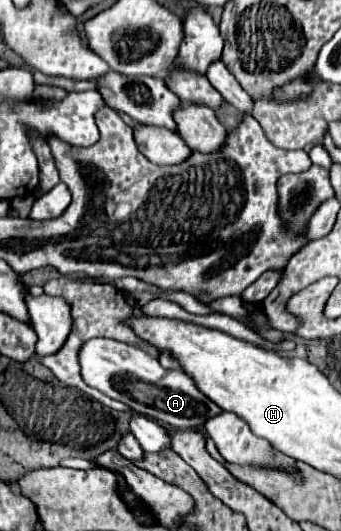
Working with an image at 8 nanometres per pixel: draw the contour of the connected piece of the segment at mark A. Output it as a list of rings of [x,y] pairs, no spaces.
[[[106,337],[90,339],[82,345],[80,367],[84,381],[104,395],[126,403],[132,411],[152,417],[172,429],[190,429],[204,425],[208,419],[222,413],[222,409],[208,399],[184,371],[166,371],[160,361],[146,351]]]

